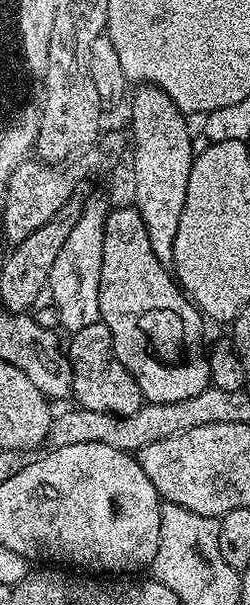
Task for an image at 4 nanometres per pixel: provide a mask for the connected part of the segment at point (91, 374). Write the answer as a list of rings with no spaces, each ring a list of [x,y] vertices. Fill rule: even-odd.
[[[101,321],[92,325],[84,325],[84,329],[73,332],[68,339],[68,354],[70,368],[72,369],[72,399],[77,406],[93,411],[111,411],[114,415],[127,415],[136,413],[144,402],[140,393],[140,385],[120,365],[114,352],[112,333],[108,325]]]

